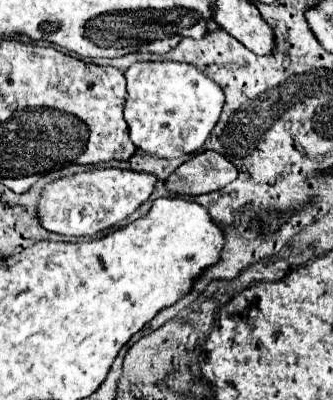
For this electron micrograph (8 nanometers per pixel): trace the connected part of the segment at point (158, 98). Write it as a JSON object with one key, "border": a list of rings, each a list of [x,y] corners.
{"border":[[[137,61],[123,75],[127,79],[123,117],[139,151],[173,159],[193,153],[193,149],[177,149],[177,145],[205,143],[225,103],[221,85],[197,67],[179,61]]]}

